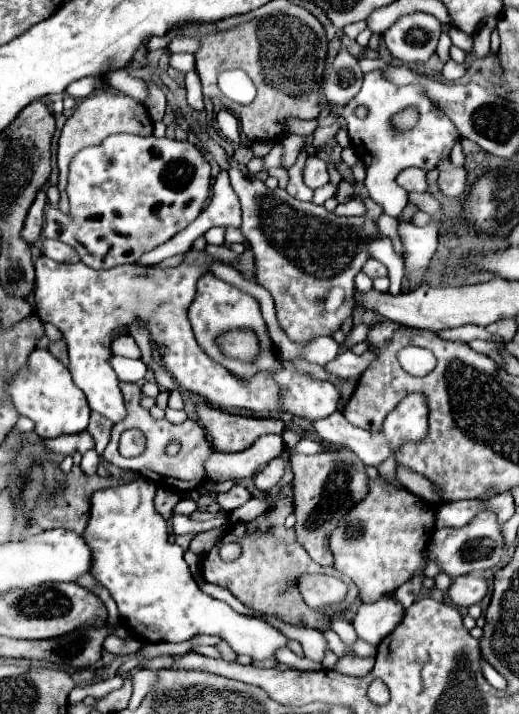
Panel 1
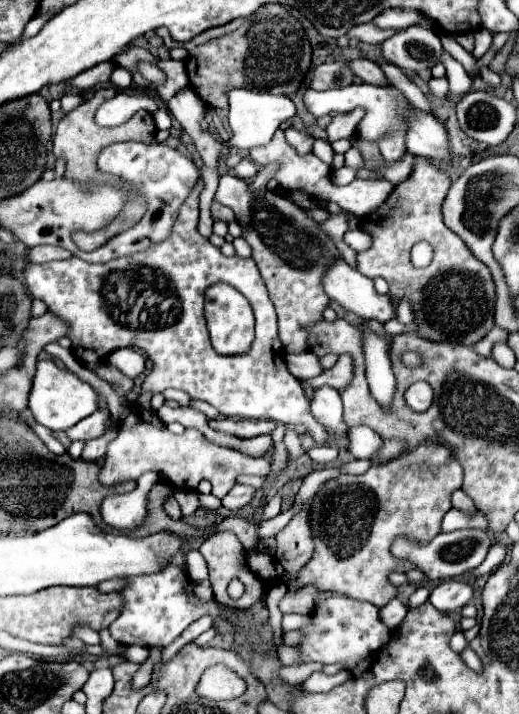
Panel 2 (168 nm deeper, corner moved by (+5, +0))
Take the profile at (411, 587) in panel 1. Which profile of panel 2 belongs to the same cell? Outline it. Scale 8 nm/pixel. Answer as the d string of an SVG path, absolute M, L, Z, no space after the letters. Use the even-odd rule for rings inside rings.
M390 601L388 605L382 607L382 621L384 621L390 629L396 629L396 627L402 623L406 611L408 611L408 609L406 609L406 605L404 605L402 601Z

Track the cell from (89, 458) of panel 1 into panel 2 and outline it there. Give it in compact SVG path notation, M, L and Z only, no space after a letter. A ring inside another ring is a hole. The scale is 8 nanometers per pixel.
M110 431L108 435L102 435L98 439L92 439L90 443L84 445L84 451L82 451L82 459L86 461L98 461L104 453L106 453L106 445L116 437L116 431Z

